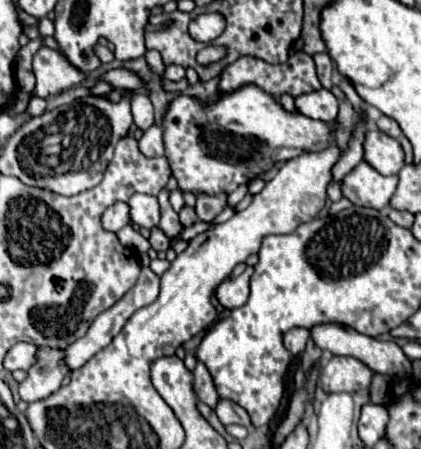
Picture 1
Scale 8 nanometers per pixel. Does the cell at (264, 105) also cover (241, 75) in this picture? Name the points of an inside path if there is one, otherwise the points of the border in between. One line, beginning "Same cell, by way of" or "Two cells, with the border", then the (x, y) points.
Two cells, with the border (215, 97), (234, 93), (234, 91), (238, 91), (244, 85), (256, 85), (256, 87), (260, 87), (260, 89), (263, 89), (276, 99)

